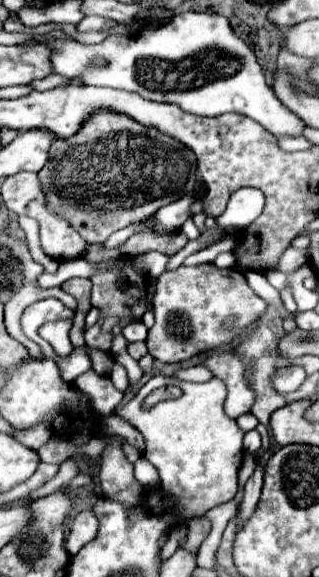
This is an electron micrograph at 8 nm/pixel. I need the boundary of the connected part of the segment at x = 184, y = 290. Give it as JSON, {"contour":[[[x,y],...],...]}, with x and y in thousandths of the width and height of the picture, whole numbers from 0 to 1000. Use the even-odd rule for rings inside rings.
{"contour":[[[665,456],[614,463],[558,463],[495,480],[483,511],[489,560],[464,574],[464,612],[508,629],[558,629],[596,622],[614,612],[721,594],[759,567],[803,556],[834,536],[834,522],[815,518],[752,466],[683,466]],[[715,553],[734,553],[727,567],[702,567]]]}

